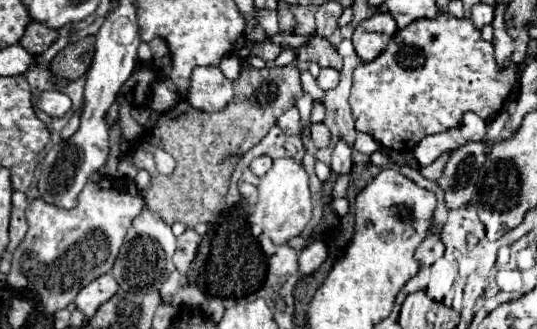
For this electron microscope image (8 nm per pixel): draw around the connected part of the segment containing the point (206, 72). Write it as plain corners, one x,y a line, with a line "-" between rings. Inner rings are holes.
196,67
186,91
186,101
200,111
224,111
232,101
232,81
224,77
220,67

